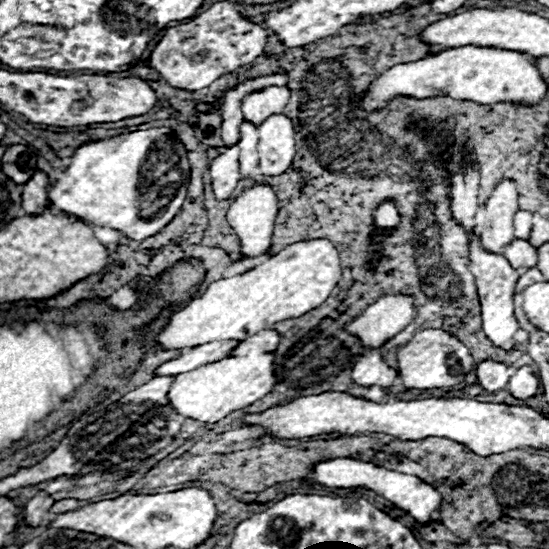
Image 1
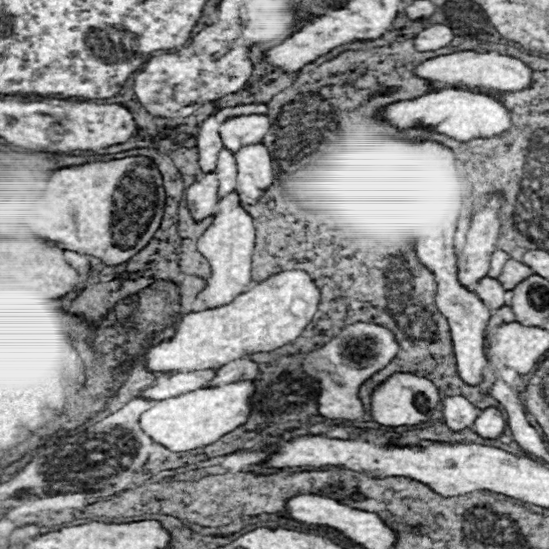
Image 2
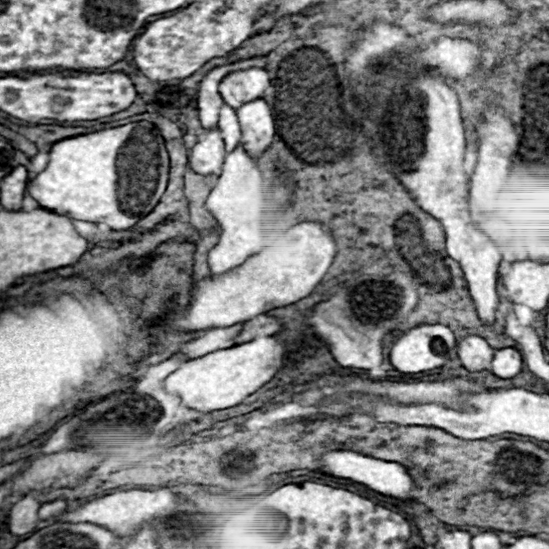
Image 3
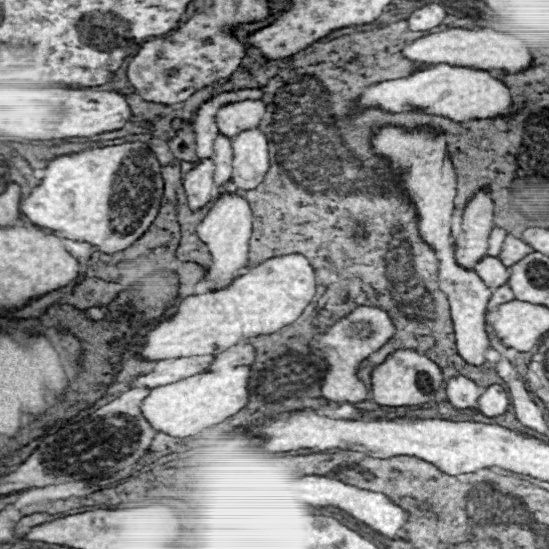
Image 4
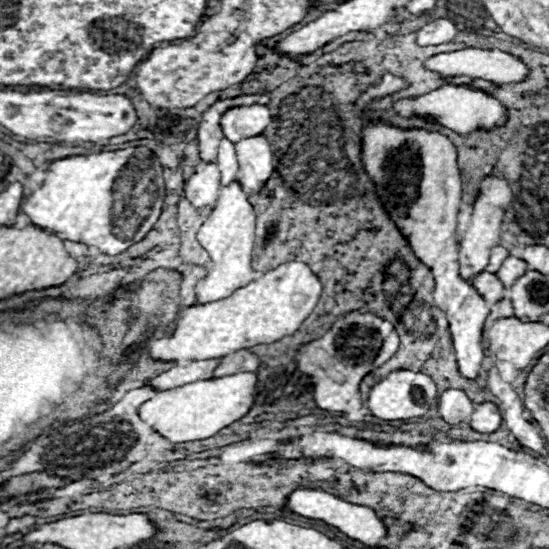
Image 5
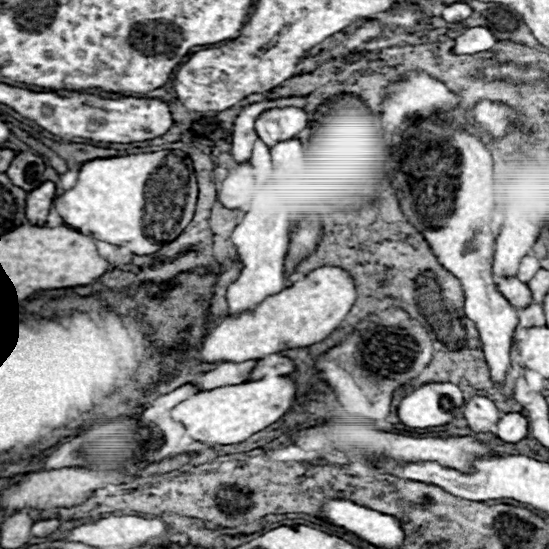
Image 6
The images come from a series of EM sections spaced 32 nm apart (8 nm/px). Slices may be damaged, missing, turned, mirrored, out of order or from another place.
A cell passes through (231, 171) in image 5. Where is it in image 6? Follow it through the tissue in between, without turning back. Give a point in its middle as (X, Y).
(261, 159)

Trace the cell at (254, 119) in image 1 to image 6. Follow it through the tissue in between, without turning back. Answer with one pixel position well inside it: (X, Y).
(276, 124)

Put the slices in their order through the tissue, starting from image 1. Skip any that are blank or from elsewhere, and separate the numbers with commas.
1, 4, 2, 5, 3, 6

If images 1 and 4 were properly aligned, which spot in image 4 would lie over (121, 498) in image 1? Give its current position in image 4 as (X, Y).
(90, 512)

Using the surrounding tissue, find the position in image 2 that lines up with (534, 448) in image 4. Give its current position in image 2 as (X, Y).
(530, 472)

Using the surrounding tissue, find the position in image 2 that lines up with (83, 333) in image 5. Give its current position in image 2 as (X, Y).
(85, 342)

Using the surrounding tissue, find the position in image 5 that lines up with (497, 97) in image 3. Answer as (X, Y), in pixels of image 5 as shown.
(497, 151)

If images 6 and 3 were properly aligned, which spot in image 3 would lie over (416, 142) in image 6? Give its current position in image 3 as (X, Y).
(381, 88)

